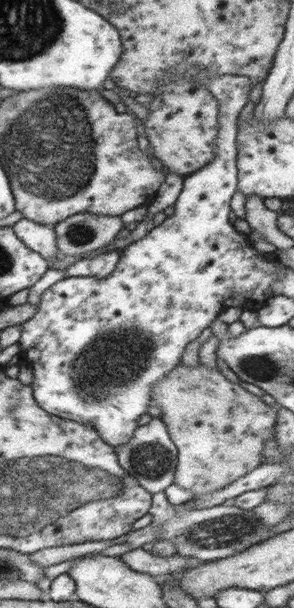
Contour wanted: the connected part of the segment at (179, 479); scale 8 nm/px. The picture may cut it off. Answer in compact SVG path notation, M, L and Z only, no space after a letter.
M200 362L195 367L186 367L182 363L175 367L167 377L153 385L151 401L161 408L161 422L167 427L170 439L178 449L174 484L187 489L191 497L213 494L247 475L264 461L265 441L276 435L278 407L266 405L261 397L225 379L218 369L205 367Z

